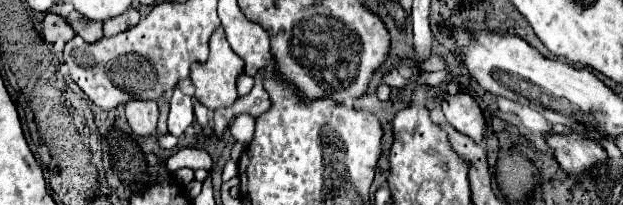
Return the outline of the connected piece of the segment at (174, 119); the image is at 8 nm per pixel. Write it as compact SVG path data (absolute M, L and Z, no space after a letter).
M174 90L174 96L170 100L170 114L168 114L168 132L174 136L182 136L192 122L194 122L192 98L182 94L180 90Z

